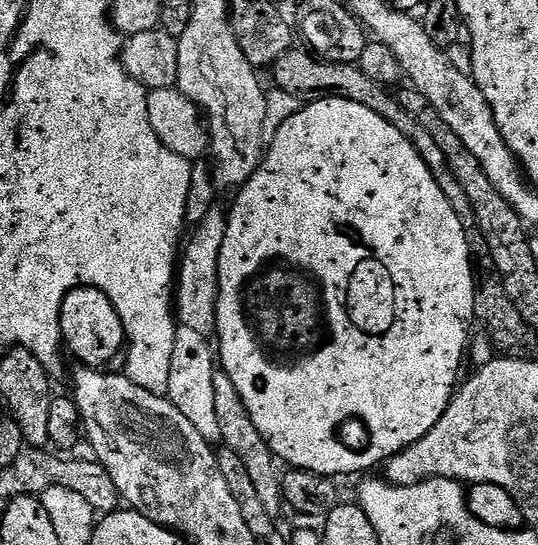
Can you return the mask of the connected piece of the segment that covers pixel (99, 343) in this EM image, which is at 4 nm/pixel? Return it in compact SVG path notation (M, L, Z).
M82 285L79 289L73 289L67 295L67 299L61 308L61 336L67 349L70 349L86 366L105 367L109 360L117 352L124 350L127 345L125 327L121 322L121 316L117 314L117 308L113 305L113 298L96 285Z

